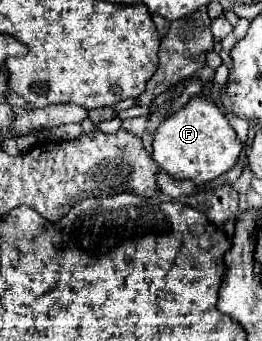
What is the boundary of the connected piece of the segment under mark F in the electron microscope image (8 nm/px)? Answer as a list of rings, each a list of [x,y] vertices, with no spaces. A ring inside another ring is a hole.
[[[205,95],[191,97],[183,109],[169,115],[159,125],[153,139],[153,159],[161,171],[169,173],[175,179],[191,179],[197,185],[203,185],[227,173],[237,163],[241,151],[243,145],[235,129],[229,125],[225,113]]]

